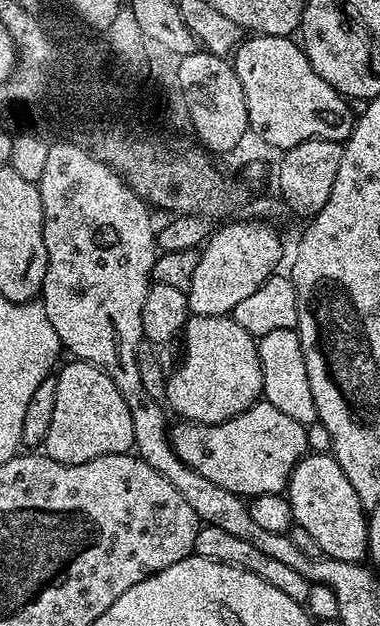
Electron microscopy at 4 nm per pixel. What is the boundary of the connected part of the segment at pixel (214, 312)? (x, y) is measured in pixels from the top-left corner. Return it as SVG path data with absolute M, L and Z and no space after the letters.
M240 218L224 228L216 227L199 254L199 265L187 292L192 316L226 316L234 313L237 302L249 298L257 286L276 275L283 244L270 223L258 218Z

